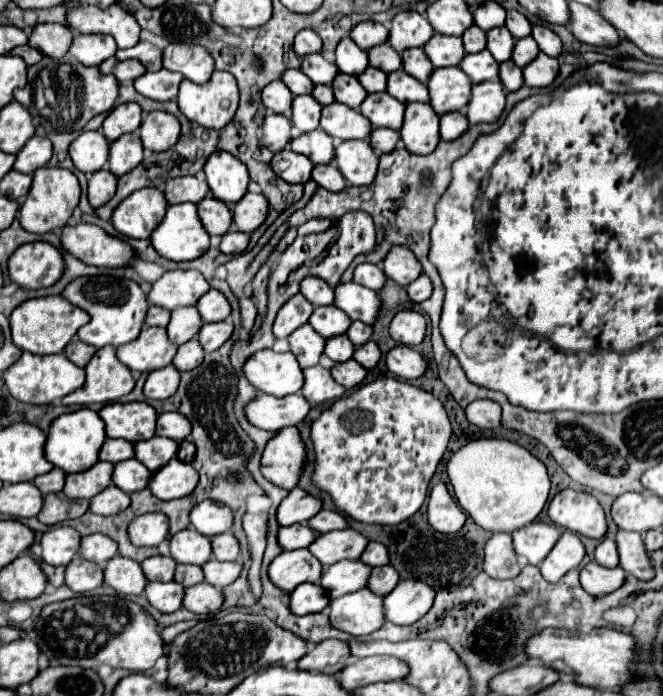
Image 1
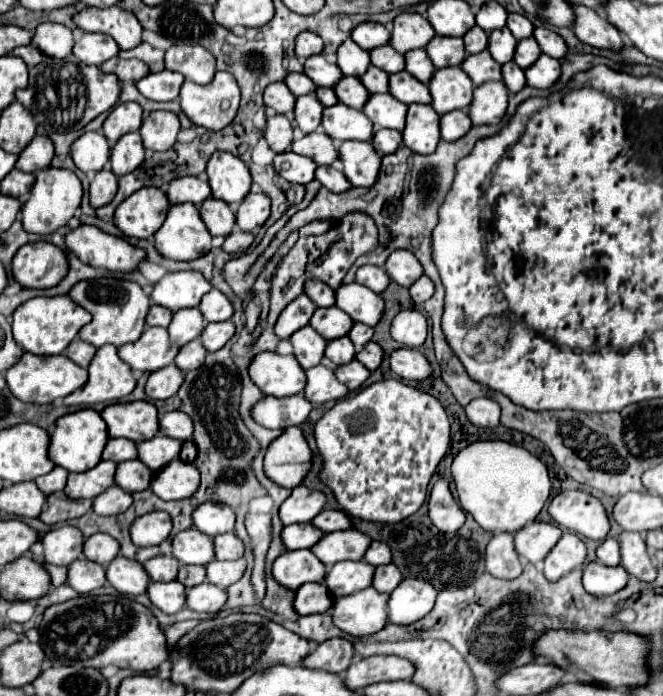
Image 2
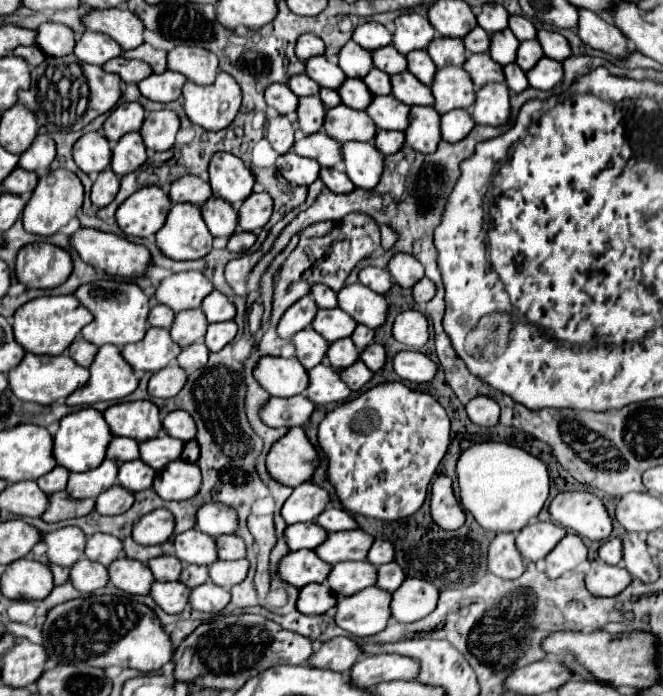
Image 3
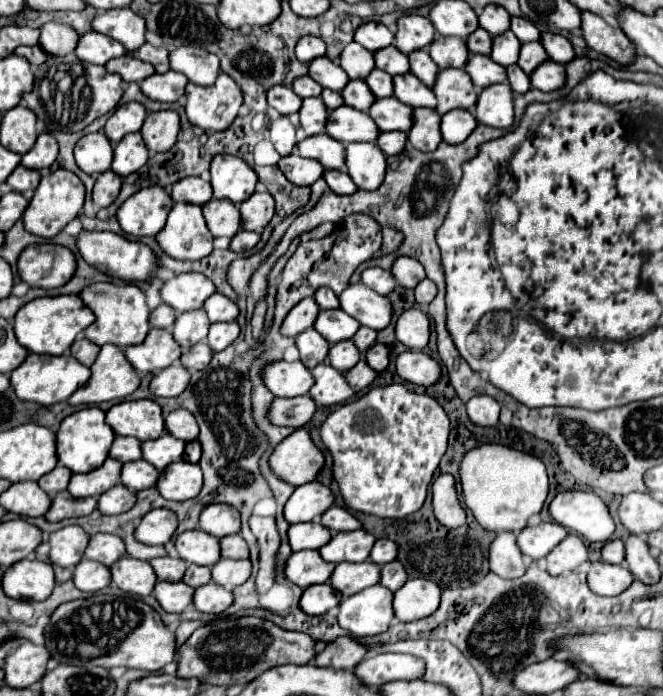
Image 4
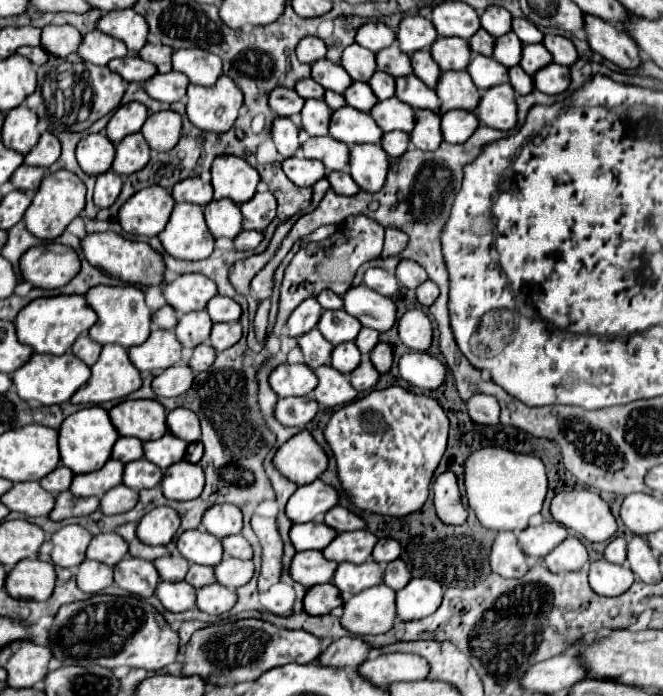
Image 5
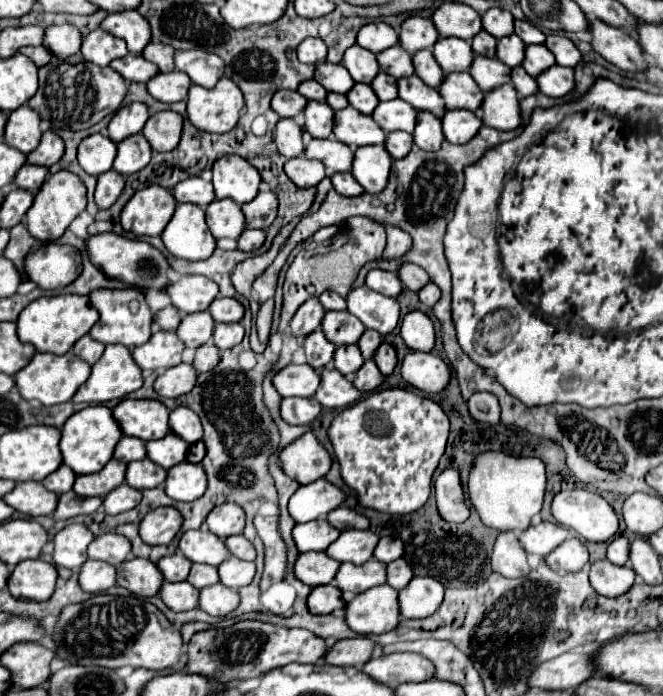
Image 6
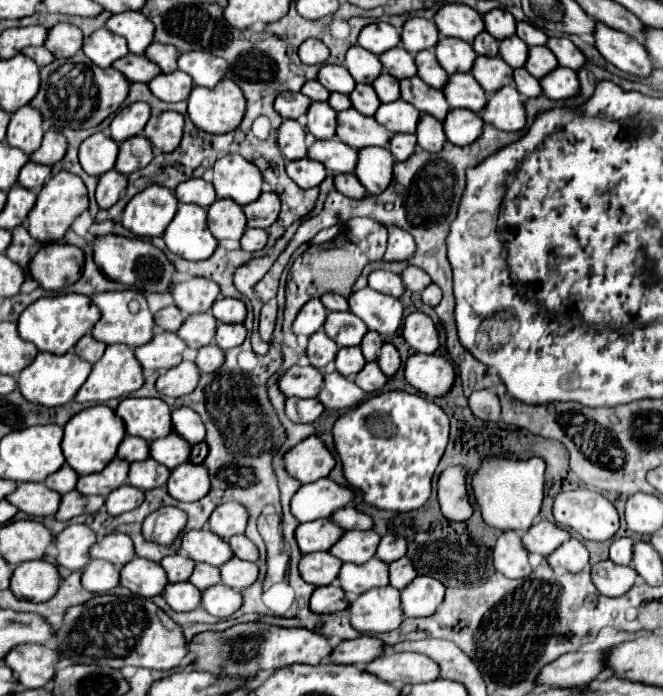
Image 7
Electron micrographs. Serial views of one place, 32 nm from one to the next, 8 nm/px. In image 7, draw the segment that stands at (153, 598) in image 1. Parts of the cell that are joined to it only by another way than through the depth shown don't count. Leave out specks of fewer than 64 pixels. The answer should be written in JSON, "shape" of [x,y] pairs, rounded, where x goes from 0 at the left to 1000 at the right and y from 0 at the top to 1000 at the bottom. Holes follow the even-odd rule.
{"shape":[[[268,836],[268,839],[253,839],[247,853],[250,865],[265,876],[265,879],[284,879],[302,871],[305,862],[305,851],[299,845],[293,845],[293,839],[287,836]]]}

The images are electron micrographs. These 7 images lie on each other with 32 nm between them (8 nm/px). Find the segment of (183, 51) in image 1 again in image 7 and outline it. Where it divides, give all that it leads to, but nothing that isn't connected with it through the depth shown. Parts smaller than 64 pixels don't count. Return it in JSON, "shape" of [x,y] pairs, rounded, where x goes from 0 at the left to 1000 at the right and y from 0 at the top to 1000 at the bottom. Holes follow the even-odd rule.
{"shape":[[[284,75],[268,83],[268,101],[287,106],[293,121],[308,126],[323,126],[338,112],[341,98],[341,86],[317,75]]]}

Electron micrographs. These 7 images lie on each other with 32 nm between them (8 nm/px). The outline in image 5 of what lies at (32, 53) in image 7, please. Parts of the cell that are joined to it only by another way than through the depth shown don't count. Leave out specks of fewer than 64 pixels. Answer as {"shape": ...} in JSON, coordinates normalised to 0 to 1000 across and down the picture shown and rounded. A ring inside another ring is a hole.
{"shape":[[[33,66],[33,69],[27,69],[27,78],[33,78],[33,80],[45,83],[45,89],[48,89],[54,98],[57,98],[57,95],[63,95],[63,92],[69,92],[69,86],[72,86],[72,80],[75,80],[63,66],[54,66],[54,69]]]}

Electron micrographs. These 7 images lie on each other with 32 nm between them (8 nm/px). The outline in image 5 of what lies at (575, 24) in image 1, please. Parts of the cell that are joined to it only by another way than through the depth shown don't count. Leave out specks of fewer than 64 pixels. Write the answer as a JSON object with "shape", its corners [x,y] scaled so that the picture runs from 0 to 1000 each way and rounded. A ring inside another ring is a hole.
{"shape":[[[884,23],[884,46],[890,69],[926,89],[938,101],[959,101],[968,92],[962,63],[938,37],[923,37],[908,26]]]}

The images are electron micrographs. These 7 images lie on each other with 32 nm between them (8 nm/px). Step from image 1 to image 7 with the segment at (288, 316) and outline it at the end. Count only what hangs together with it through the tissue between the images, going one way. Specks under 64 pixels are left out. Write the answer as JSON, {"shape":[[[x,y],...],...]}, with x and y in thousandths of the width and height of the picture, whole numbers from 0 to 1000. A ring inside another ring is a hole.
{"shape":[[[474,428],[474,431],[462,434],[462,437],[456,440],[452,451],[446,454],[446,460],[443,460],[443,477],[446,477],[449,483],[452,483],[452,480],[471,483],[474,477],[480,477],[480,474],[486,471],[492,454],[495,454],[495,445],[489,443],[489,437],[486,437],[480,428]]]}

